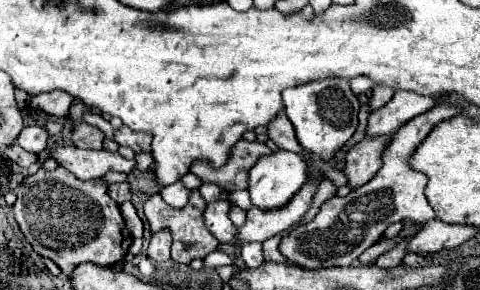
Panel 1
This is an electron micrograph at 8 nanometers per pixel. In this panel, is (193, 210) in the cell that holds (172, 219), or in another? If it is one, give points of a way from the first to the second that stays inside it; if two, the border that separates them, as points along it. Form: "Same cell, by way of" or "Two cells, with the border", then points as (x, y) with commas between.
Same cell, by way of (183, 217)

